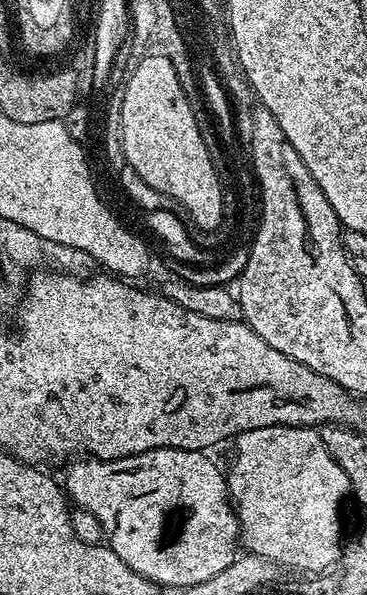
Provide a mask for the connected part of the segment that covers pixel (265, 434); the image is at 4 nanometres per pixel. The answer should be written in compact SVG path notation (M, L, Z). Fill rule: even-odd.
M268 426L267 428L255 428L251 432L243 432L237 435L233 446L233 463L227 466L227 481L229 483L229 496L239 523L239 542L248 553L258 554L269 561L277 563L281 568L294 566L297 570L313 570L309 572L325 572L330 569L337 558L340 557L343 540L341 540L341 505L345 502L345 497L350 497L351 491L347 472L335 464L331 452L323 444L320 433L311 426Z

